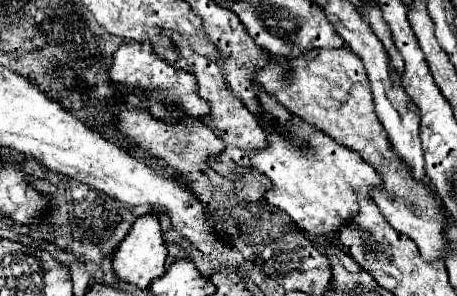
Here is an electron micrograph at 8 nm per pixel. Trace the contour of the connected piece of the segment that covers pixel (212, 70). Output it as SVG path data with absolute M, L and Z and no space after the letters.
M194 54L194 66L190 68L190 72L196 76L198 82L198 94L200 98L204 98L210 106L210 118L214 124L214 134L218 134L218 138L224 140L224 150L218 156L210 156L208 164L214 172L222 174L222 176L232 176L238 178L238 174L234 174L236 166L250 166L248 162L248 150L252 148L262 148L266 142L266 132L260 128L260 124L254 120L254 114L250 114L246 110L246 106L240 102L240 98L236 98L226 84L222 82L222 74L220 74L220 66L210 60L204 58L200 54Z

